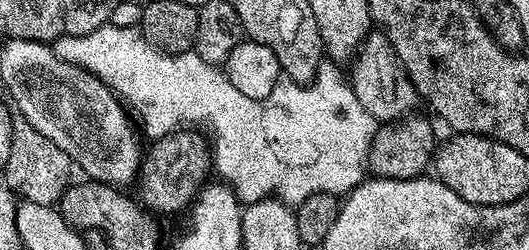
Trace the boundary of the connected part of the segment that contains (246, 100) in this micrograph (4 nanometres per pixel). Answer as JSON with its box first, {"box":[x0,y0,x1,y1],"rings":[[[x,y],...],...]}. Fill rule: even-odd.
{"box":[52,25,379,205],"rings":[[[106,25],[86,35],[66,35],[64,39],[56,40],[52,48],[58,59],[64,59],[74,67],[82,67],[83,70],[102,79],[135,116],[143,135],[145,130],[146,140],[161,139],[182,128],[203,129],[203,121],[193,119],[207,119],[207,121],[209,119],[213,121],[213,117],[223,119],[229,117],[231,111],[241,111],[243,117],[247,115],[253,117],[253,131],[257,129],[259,137],[253,139],[259,141],[257,155],[253,155],[253,171],[225,165],[225,169],[229,171],[224,171],[220,176],[228,186],[232,187],[242,204],[248,205],[260,199],[276,197],[284,203],[296,205],[315,193],[341,197],[359,186],[366,178],[371,141],[375,137],[379,123],[371,117],[371,113],[363,109],[363,105],[359,105],[359,97],[355,97],[346,76],[345,79],[341,76],[341,71],[337,68],[340,66],[336,62],[322,61],[312,83],[294,83],[288,77],[282,78],[269,96],[263,97],[262,100],[253,100],[251,105],[251,98],[243,96],[235,89],[220,66],[203,61],[203,57],[199,57],[196,50],[169,55],[149,44],[136,27]]]}

